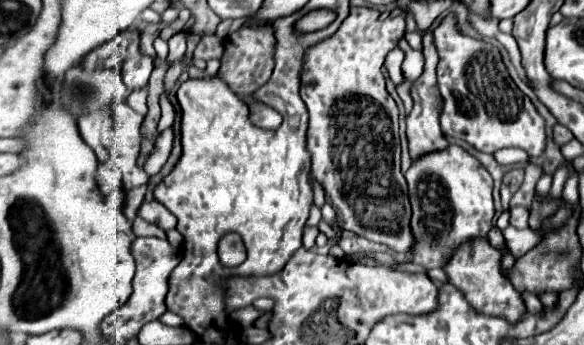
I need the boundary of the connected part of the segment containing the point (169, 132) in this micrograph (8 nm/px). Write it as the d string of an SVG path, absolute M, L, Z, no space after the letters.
M173 127L164 130L155 142L154 149L144 164L144 171L153 176L157 174L167 161L174 139Z

